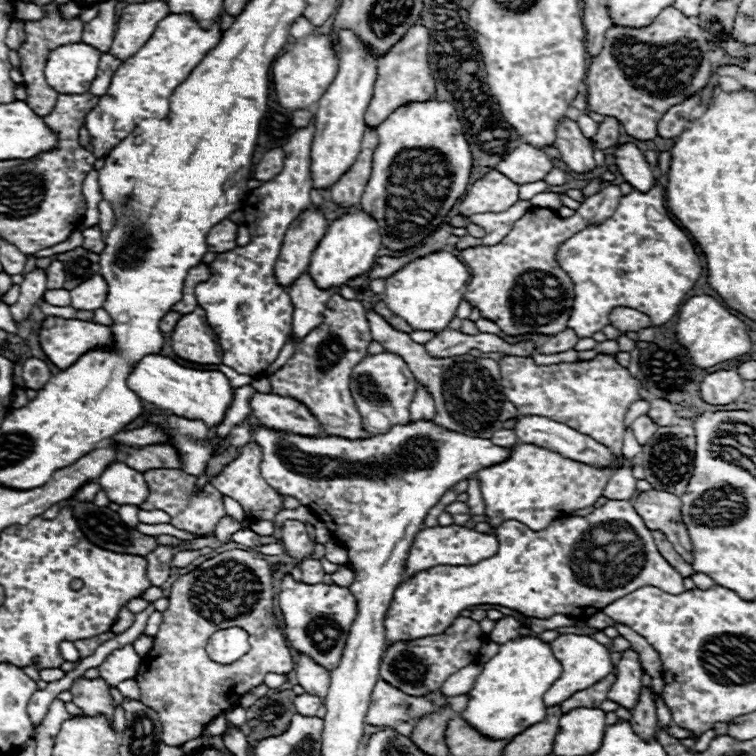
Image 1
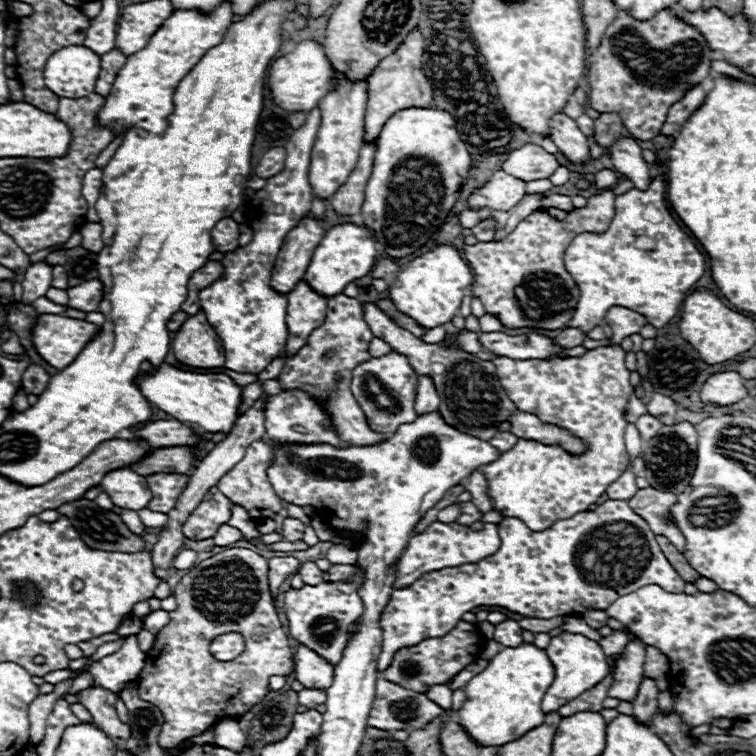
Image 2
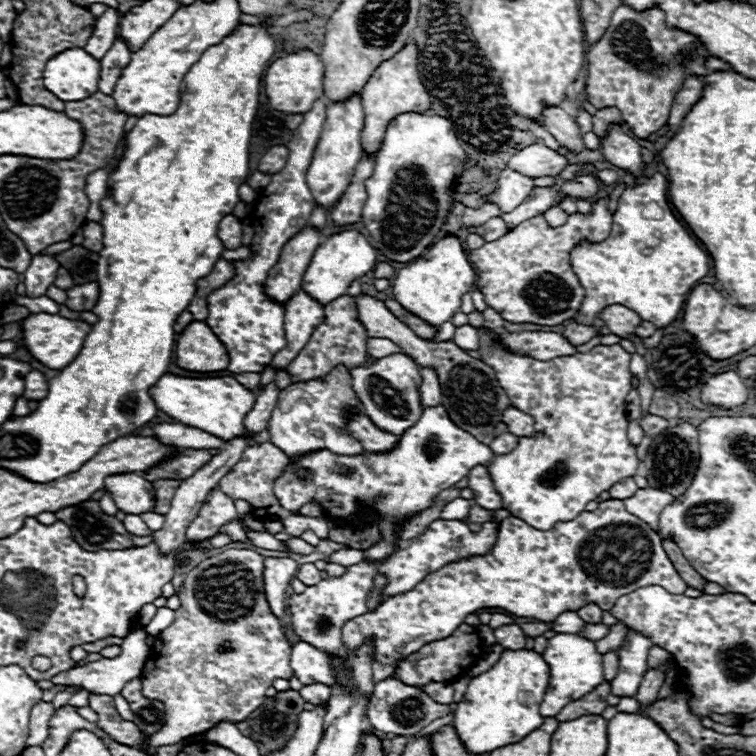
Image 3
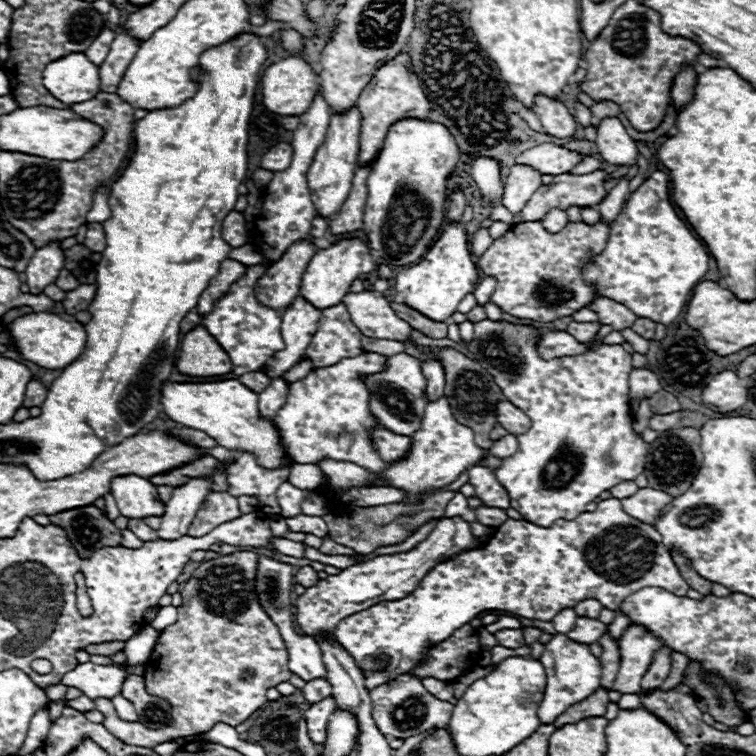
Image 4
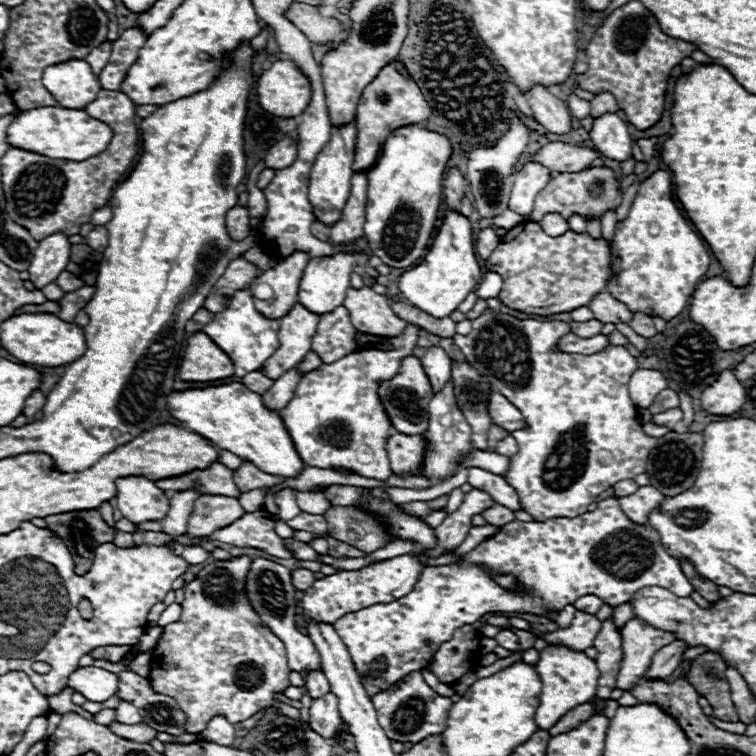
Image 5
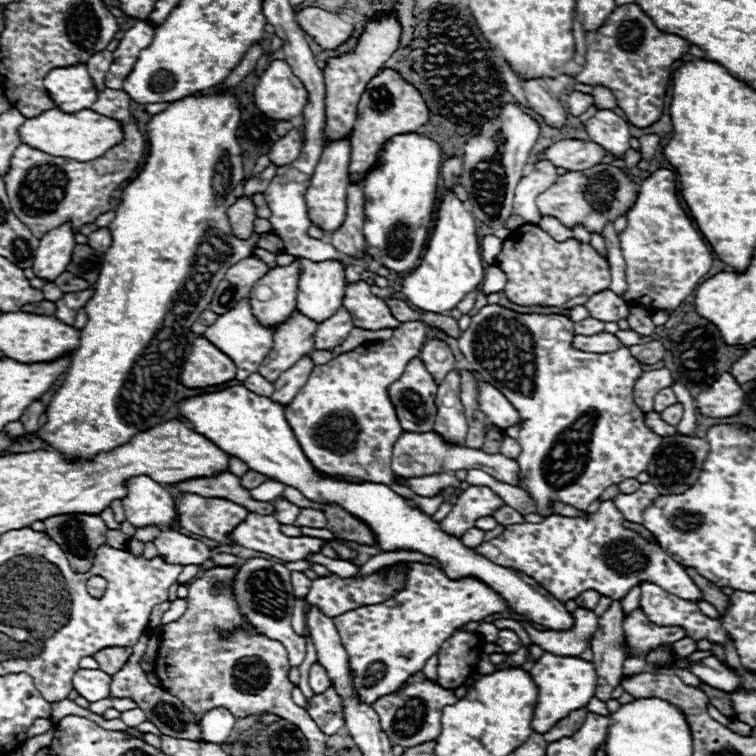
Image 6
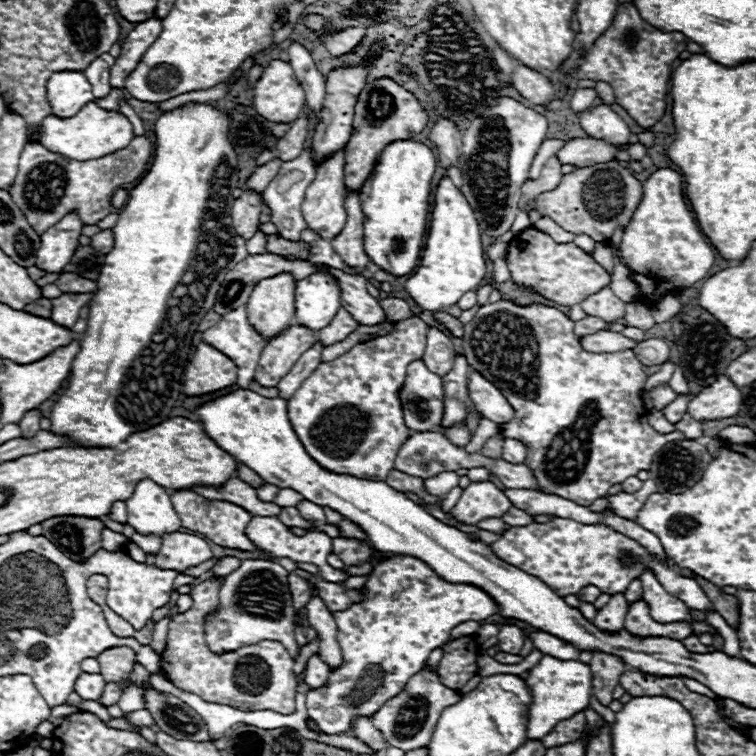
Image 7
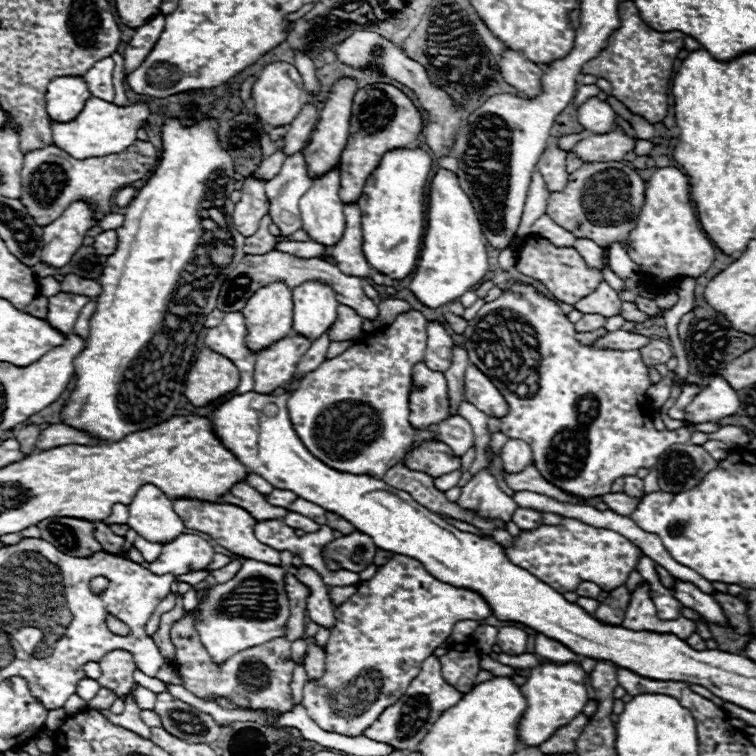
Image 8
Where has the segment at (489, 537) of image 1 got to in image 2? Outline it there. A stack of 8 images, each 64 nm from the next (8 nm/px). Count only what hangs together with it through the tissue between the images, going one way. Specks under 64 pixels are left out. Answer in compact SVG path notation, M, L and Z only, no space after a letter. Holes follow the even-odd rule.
M432 522L422 534L416 534L408 540L406 550L396 560L394 590L414 584L422 574L426 574L430 570L442 570L442 568L458 566L458 564L466 564L466 562L480 562L482 558L494 554L499 546L500 538L495 524L485 523L482 530L474 531L470 530L468 526L462 526L456 522L450 522L450 524Z

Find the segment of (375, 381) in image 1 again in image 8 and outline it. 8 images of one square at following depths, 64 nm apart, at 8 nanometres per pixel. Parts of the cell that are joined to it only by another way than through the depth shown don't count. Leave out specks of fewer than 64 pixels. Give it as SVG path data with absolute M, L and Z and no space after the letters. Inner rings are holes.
M424 362L414 366L414 394L410 394L410 422L422 430L422 426L434 426L442 418L450 416L448 382L442 372L430 370Z

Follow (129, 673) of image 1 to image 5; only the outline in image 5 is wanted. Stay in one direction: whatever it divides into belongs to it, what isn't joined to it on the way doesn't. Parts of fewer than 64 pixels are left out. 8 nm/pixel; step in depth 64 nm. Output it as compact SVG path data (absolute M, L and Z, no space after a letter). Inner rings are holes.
M154 626L154 628L146 628L146 632L142 634L142 638L138 640L142 652L146 652L148 648L154 648L154 644L160 640L162 636L162 628L160 626ZM84 666L70 674L70 688L80 692L90 702L104 702L106 698L114 696L116 684L118 676L114 672L96 666Z

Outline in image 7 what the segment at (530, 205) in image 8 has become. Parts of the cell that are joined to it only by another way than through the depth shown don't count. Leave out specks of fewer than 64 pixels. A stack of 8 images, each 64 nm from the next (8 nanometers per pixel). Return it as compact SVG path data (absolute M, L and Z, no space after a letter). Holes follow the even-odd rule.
M546 140L546 142L540 146L540 150L538 150L538 154L536 154L534 162L532 162L530 180L536 180L536 178L540 176L540 168L542 168L542 164L544 164L556 150L560 150L564 144L566 144L564 140ZM520 210L520 212L518 212L518 218L516 218L514 226L512 226L512 232L518 236L518 234L520 234L520 232L524 232L528 226L532 226L530 216L528 216L528 210Z

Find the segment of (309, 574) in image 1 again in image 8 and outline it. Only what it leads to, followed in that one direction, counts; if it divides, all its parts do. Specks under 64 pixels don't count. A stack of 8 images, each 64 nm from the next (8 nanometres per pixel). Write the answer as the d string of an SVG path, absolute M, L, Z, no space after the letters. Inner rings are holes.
M287 573L284 576L285 590L290 595L290 618L286 622L286 636L274 638L266 644L246 648L232 658L228 658L222 666L216 666L210 656L206 656L202 642L196 636L196 630L192 626L192 616L186 614L180 618L172 630L170 638L176 646L176 660L172 662L174 668L180 672L184 686L192 692L198 694L198 698L204 698L208 694L220 694L230 698L232 702L240 706L252 706L252 708L276 708L282 712L292 710L292 694L290 694L290 678L294 670L294 662L290 656L290 646L294 640L304 638L304 628L306 628L306 586L296 580L294 574Z

